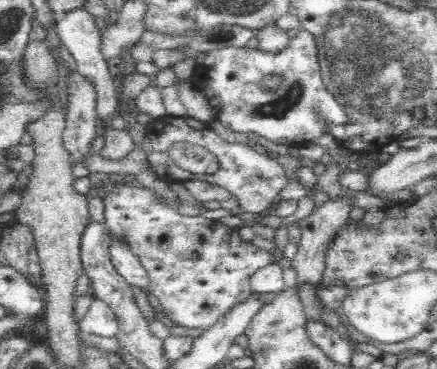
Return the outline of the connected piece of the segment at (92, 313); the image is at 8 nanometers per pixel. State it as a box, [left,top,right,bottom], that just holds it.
[78,296,119,336]

